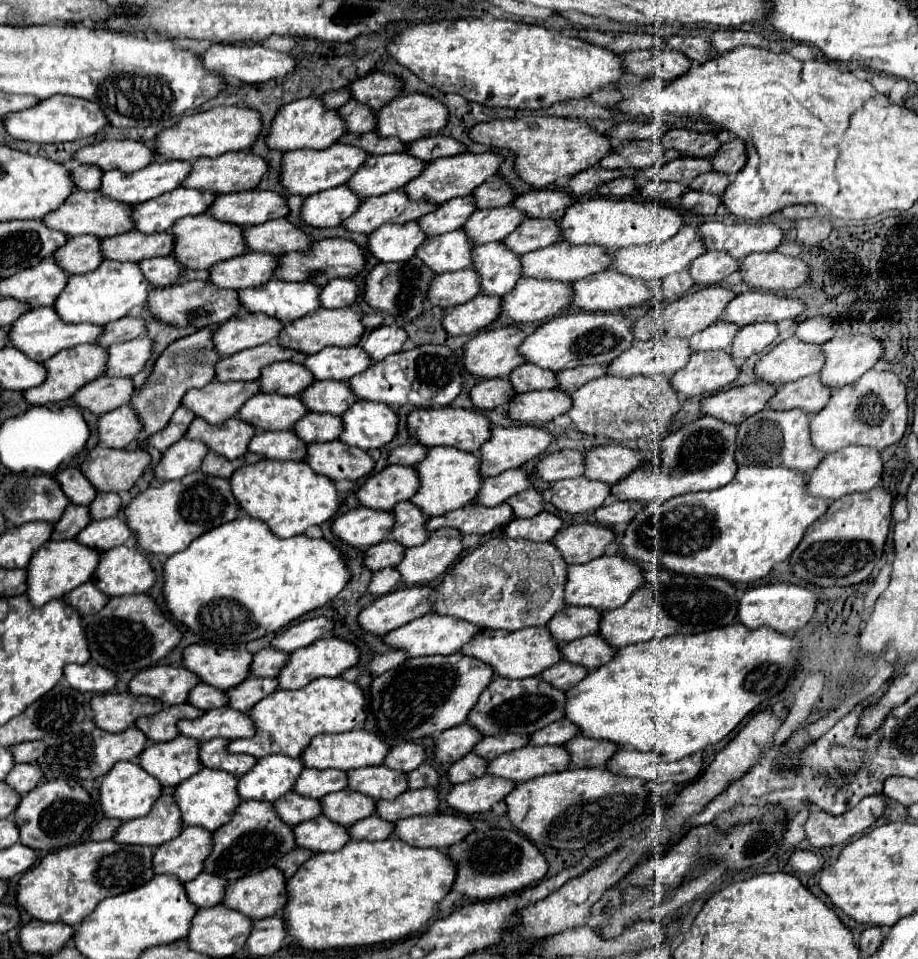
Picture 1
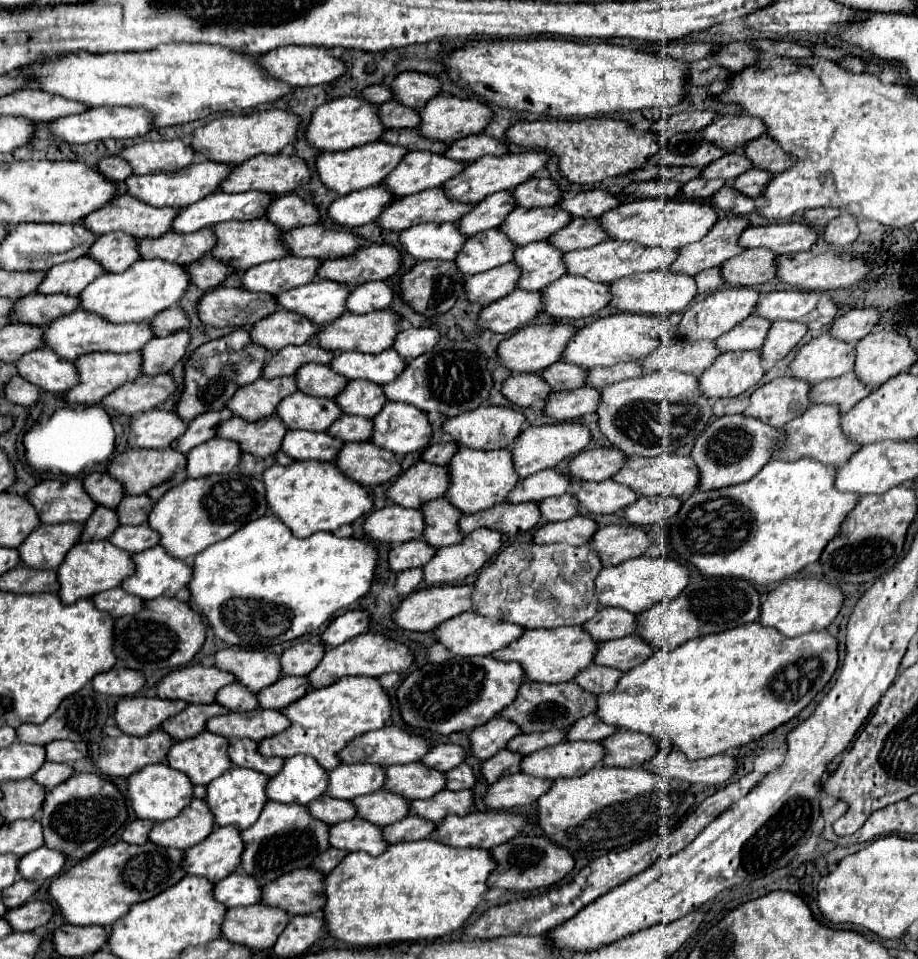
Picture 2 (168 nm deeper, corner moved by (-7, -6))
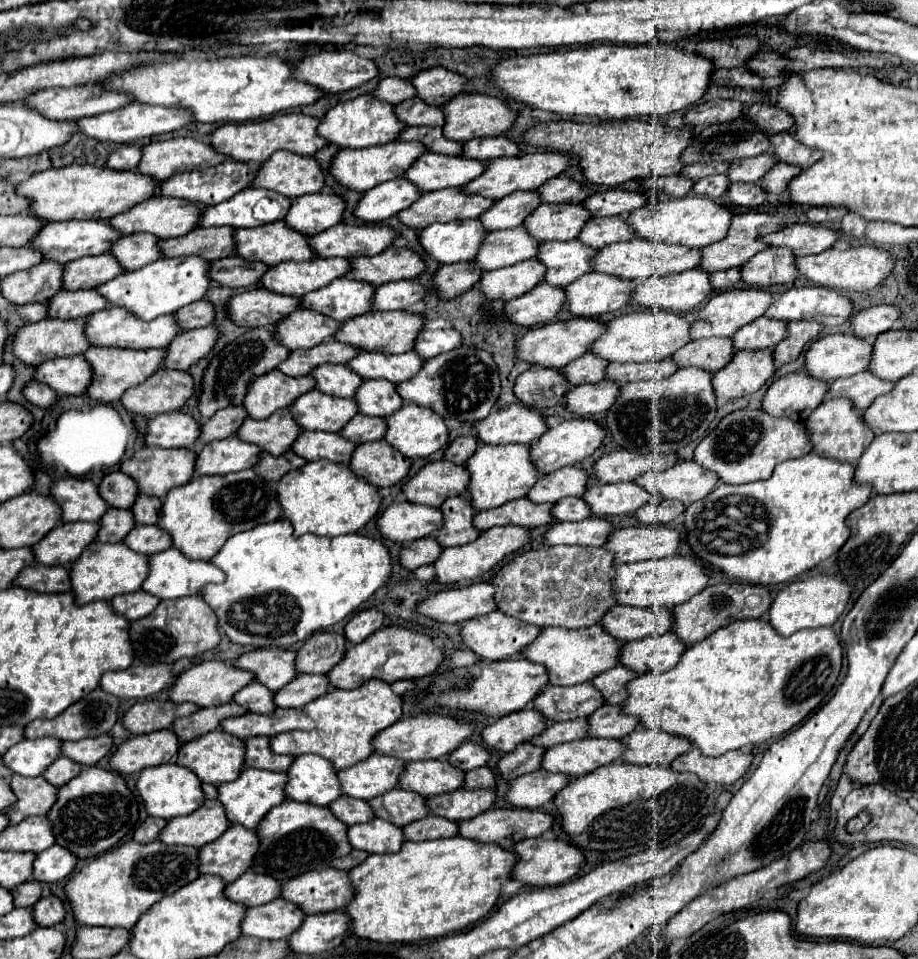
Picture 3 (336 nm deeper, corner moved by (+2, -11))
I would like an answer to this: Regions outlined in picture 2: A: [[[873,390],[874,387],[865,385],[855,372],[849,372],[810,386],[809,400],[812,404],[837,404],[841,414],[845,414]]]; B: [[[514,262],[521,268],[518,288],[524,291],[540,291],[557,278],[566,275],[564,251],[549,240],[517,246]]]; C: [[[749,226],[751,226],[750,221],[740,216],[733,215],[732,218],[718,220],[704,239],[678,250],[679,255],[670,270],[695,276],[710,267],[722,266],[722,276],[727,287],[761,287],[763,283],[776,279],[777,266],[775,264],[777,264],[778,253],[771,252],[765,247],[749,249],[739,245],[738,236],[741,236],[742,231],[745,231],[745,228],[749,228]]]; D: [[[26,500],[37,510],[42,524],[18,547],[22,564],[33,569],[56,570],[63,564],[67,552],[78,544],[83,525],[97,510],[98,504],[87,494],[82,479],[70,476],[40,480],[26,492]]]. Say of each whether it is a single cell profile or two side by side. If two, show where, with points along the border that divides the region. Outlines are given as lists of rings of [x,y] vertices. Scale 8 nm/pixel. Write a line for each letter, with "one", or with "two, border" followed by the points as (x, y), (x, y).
A: one
B: one
C: two, border (746, 249), (729, 258), (722, 266)
D: two, border (42, 524), (73, 521), (82, 525)

